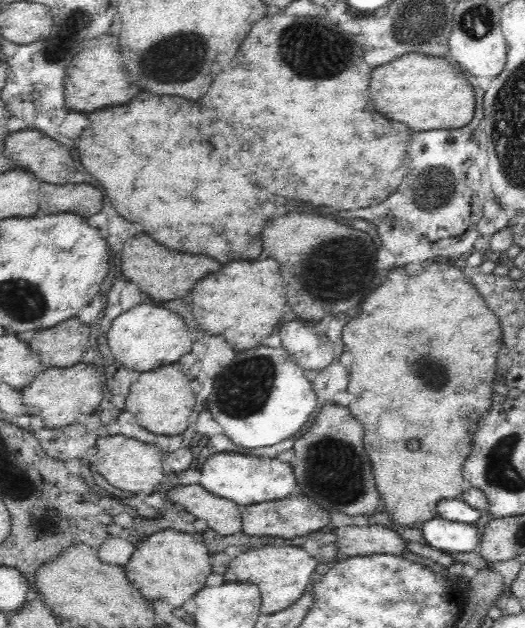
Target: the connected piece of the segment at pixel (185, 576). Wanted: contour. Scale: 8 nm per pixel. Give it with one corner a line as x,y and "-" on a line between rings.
166,529
135,543
134,554
124,566
130,584
148,601
166,601
180,608
184,601
200,592
212,574
211,556
197,535

